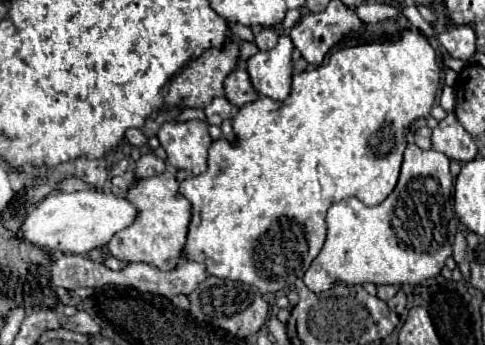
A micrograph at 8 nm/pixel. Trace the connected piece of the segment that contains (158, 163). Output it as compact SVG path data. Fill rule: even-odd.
M147 153L147 155L141 155L141 159L137 161L137 167L135 167L135 175L137 179L143 179L143 177L155 177L159 173L165 171L165 163L155 157L153 153Z

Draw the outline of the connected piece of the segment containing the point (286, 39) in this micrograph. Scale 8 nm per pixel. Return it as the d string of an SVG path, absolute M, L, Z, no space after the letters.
M281 35L275 49L259 51L247 61L247 71L251 75L253 87L263 95L271 99L285 99L291 91L291 63L293 43L289 35Z

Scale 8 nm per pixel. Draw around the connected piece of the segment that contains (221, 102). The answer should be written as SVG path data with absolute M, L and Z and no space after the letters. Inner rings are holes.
M217 97L215 101L211 101L211 103L205 107L207 123L209 123L209 125L221 125L221 121L233 117L231 109L233 109L233 105L231 105L225 97Z

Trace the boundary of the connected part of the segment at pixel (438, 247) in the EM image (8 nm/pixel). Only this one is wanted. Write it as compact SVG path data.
M409 143L403 155L401 175L393 193L375 207L365 207L359 199L343 199L333 203L327 211L327 239L321 253L307 269L303 281L313 293L323 293L333 285L417 285L425 279L433 279L445 267L445 259L451 255L451 243L457 233L459 219L453 211L453 177L449 173L449 157L439 151L423 151Z

